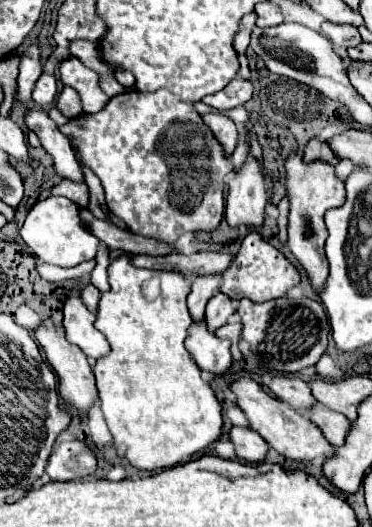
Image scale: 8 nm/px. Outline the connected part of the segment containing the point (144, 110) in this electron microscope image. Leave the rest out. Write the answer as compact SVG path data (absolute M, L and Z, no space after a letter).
M165 88L155 92L133 90L111 98L101 112L81 114L79 120L69 120L59 130L71 138L83 162L99 176L109 210L121 218L131 232L175 242L187 230L197 232L219 226L225 210L223 178L233 172L233 164L193 104L185 104Z

